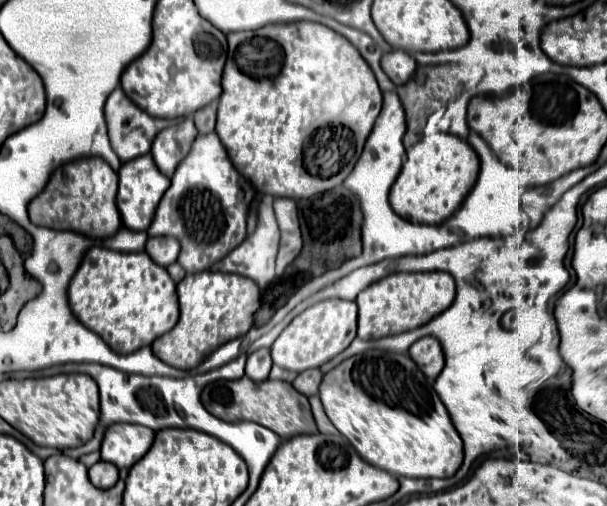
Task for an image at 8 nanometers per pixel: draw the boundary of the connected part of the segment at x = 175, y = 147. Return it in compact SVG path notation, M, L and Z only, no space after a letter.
M187 118L173 125L172 128L162 130L156 136L152 144L152 156L154 156L154 162L158 164L158 170L164 176L172 178L176 166L188 155L196 134L198 132L194 128L194 122Z

